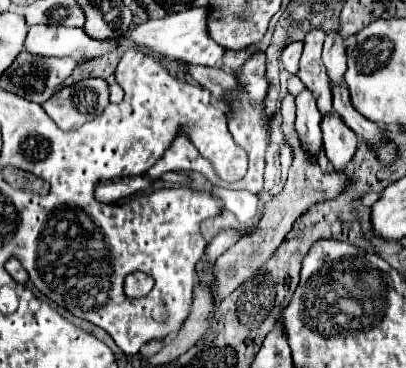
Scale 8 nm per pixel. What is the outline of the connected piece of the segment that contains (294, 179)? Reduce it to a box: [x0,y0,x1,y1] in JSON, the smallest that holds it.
[214,94,348,298]

